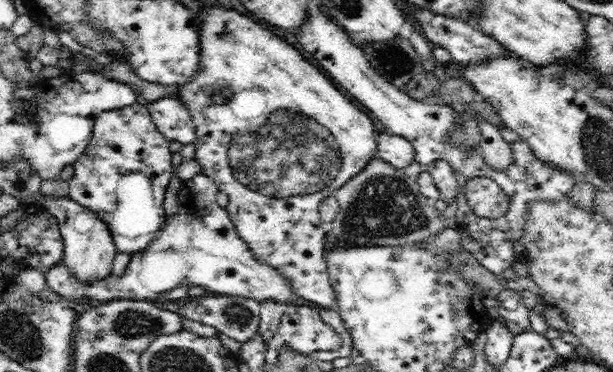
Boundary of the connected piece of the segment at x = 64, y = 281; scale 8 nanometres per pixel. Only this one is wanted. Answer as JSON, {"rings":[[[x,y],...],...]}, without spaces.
{"rings":[[[198,173],[186,182],[182,181],[177,215],[166,216],[158,236],[146,246],[146,250],[132,254],[123,275],[108,274],[102,280],[90,284],[79,282],[60,260],[45,273],[48,287],[70,302],[80,298],[92,298],[97,303],[112,300],[132,299],[137,301],[161,301],[161,294],[173,288],[188,285],[201,286],[206,294],[218,296],[242,296],[262,302],[274,300],[287,303],[295,296],[287,280],[269,264],[254,258],[254,253],[238,236],[228,211],[216,201],[218,188],[214,179]]]}

